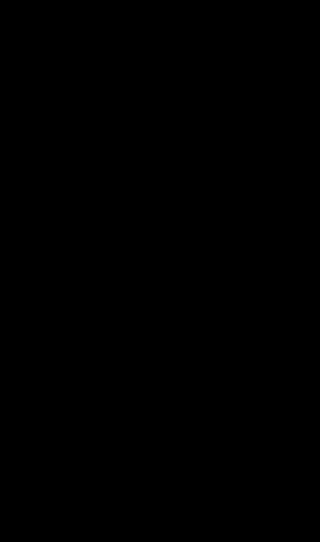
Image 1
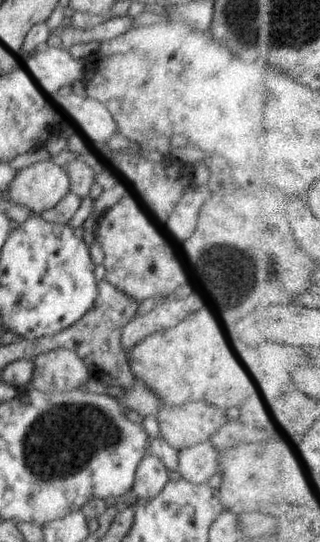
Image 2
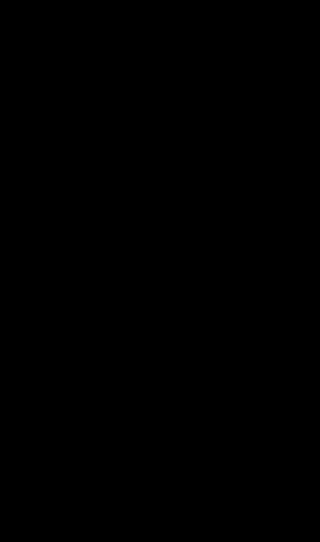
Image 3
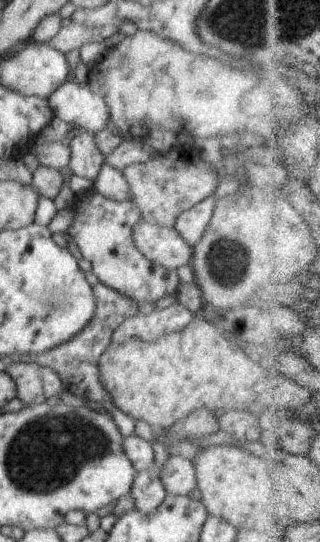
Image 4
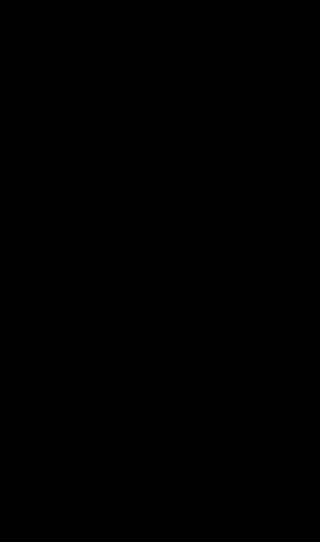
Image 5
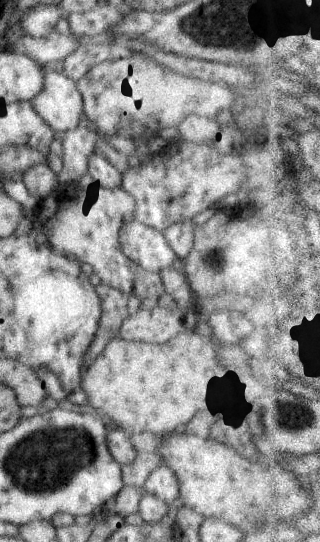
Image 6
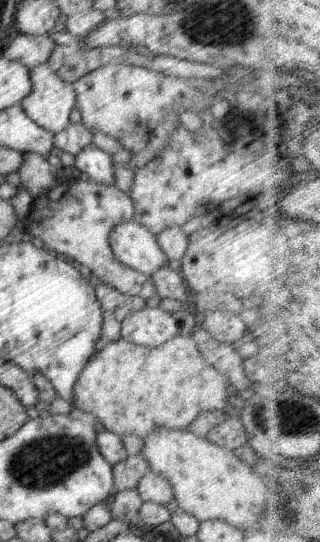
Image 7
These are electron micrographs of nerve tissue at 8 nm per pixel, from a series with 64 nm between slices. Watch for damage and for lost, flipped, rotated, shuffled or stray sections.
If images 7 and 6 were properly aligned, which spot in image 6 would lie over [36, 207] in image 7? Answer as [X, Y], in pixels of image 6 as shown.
[36, 207]

